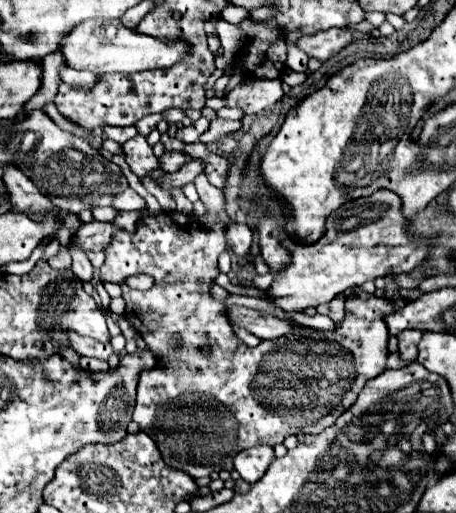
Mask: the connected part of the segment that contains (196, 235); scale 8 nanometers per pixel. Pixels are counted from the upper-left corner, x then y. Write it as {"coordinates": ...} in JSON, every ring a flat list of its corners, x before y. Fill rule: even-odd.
{"coordinates":[[161,213,157,217,145,217,137,223,137,229,135,231,115,231,113,233,113,239,111,243,103,249,105,253,105,263,101,267,101,281,111,281,111,283,119,283,121,289,123,289,123,299,127,303,125,307,125,319,131,323,131,327,145,339,147,343,147,349,151,349,151,353,157,357,157,367,153,369,147,369,139,375,139,385,137,385,137,405,135,405,135,413,133,413,133,421,139,423,141,431,145,431,147,435,151,435,151,439,155,439,165,463,169,467,175,467,175,469,183,469,187,475,191,475,193,479,201,479,201,477,209,477,213,471,221,471,221,469,231,469,231,457,237,455,239,451,247,449,247,447,255,447,255,445,269,445,269,447,275,447,275,445,281,445,285,437,289,435,297,435,297,437,305,437,305,435,317,435,321,433,325,427,331,427,337,417,347,411,351,407,351,403,355,403,357,395,361,393,361,389,365,387,365,383,369,379,373,379,375,375,383,373,385,371,385,365,387,365,387,357,389,357,389,349,387,349,387,343,389,343,389,333,387,333,387,323,385,323,385,317,395,313,399,309,399,305,391,299,385,299,385,297,375,297,375,295,369,295,369,293,359,293,359,295,351,295,347,297,347,303,345,303,345,319,341,323,335,323,335,329,331,331,321,331,321,335,283,335,279,339,261,339,261,343,257,347,248,347,238,340,233,332,233,328,225,315,223,315,223,309,221,309,221,303,217,303,215,299,211,299,209,295,209,287,211,287,211,281,215,281,215,277,219,275,219,267,217,267,217,257,221,251,225,251,225,243,223,243,223,223,227,223,229,219,227,217,221,217,217,219,217,223,213,225,213,229,209,231,203,231,201,223,197,217,193,215,185,215,185,213],[137,273,147,273,155,279,155,285,149,289,149,291,133,291,129,289,123,279,127,279,129,275,137,275],[175,339,181,339,183,343,183,349,181,351,173,351,173,341],[271,415,277,415,281,417,283,421,271,421]]}

